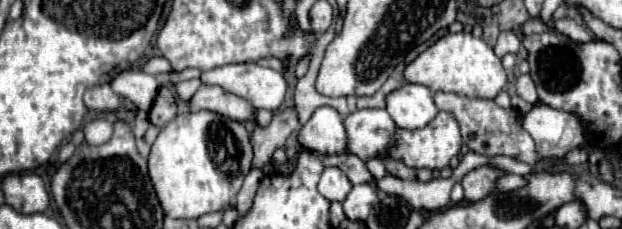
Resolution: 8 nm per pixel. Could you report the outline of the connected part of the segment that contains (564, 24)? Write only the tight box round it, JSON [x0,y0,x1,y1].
[553,19,593,43]

